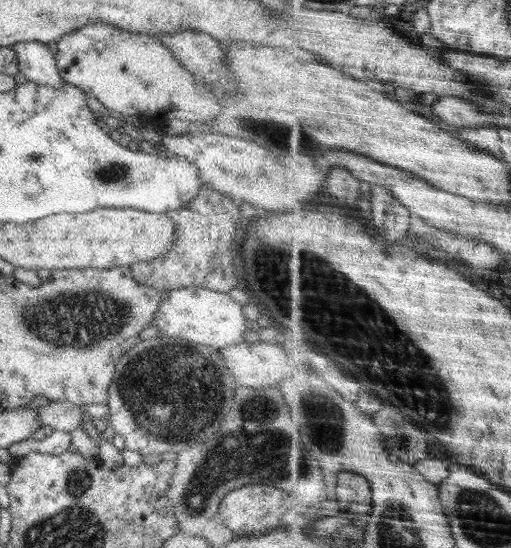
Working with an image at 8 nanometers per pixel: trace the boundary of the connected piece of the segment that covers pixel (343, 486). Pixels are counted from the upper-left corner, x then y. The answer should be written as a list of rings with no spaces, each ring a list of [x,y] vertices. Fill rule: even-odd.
[[[352,471],[339,474],[338,508],[346,514],[368,514],[373,511],[373,484],[367,476]]]

